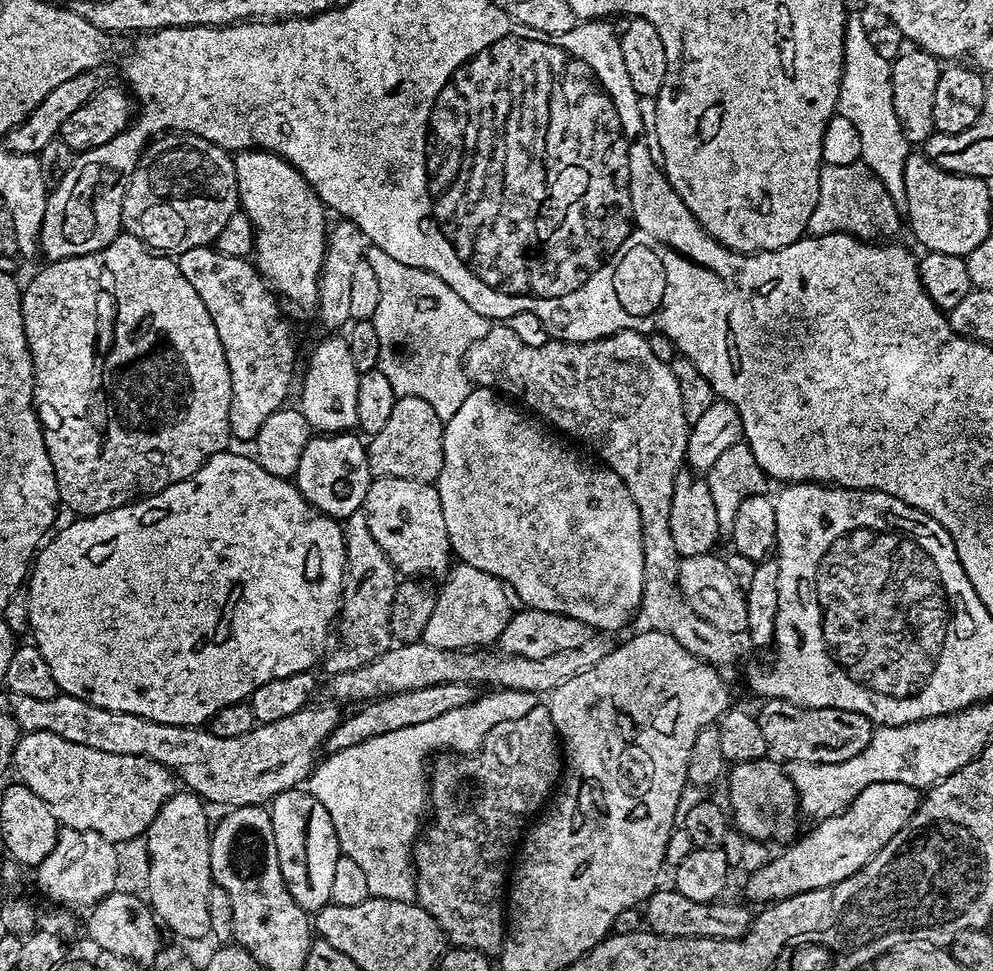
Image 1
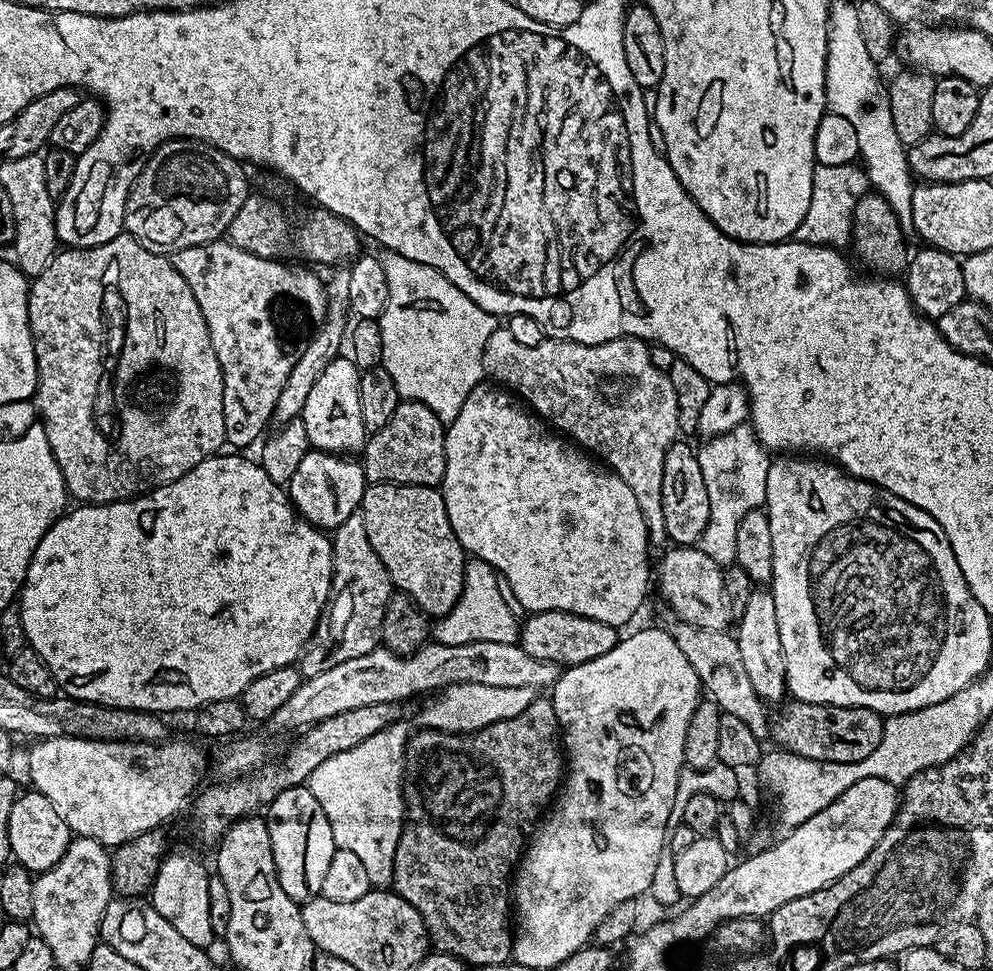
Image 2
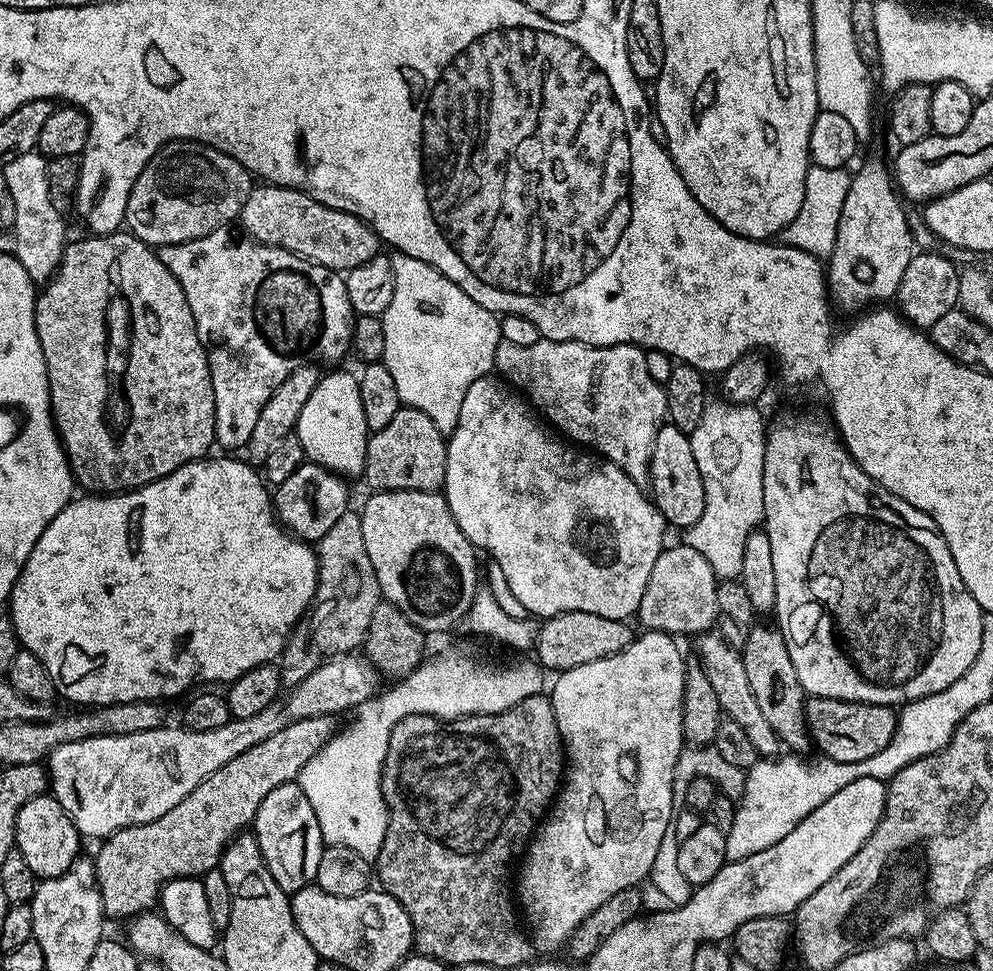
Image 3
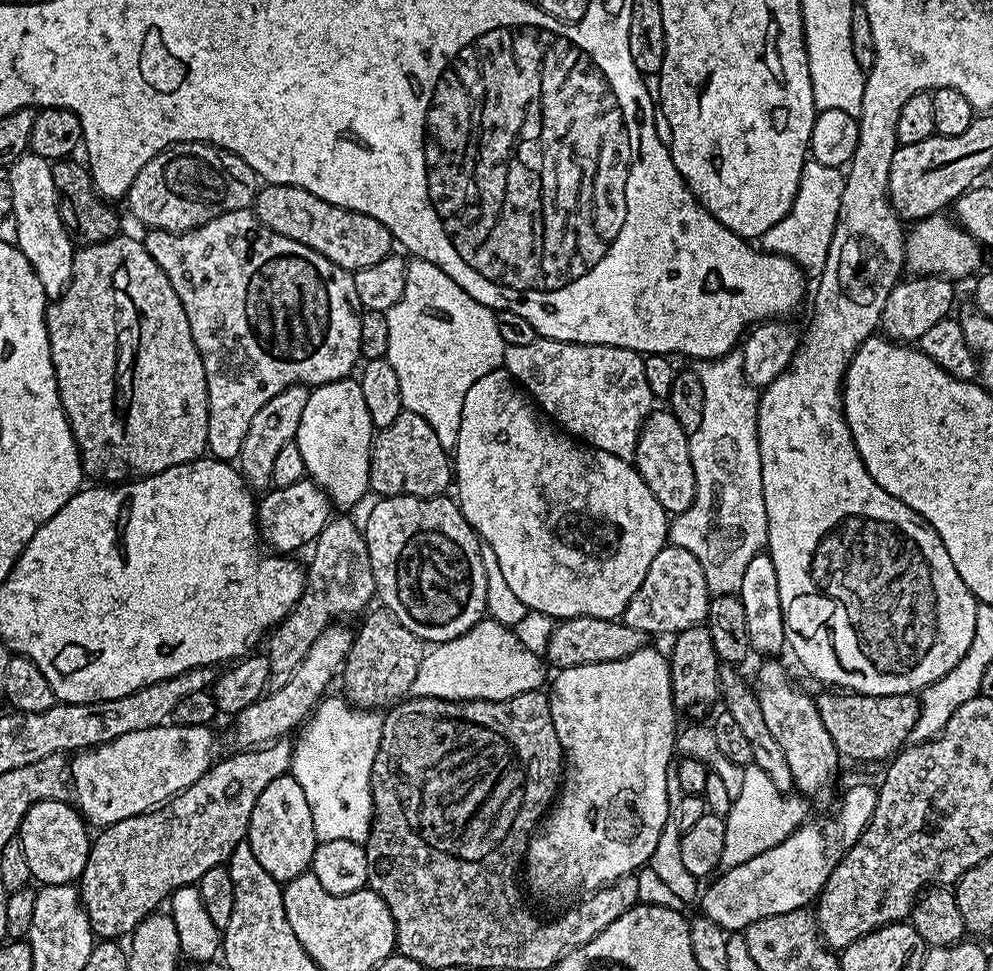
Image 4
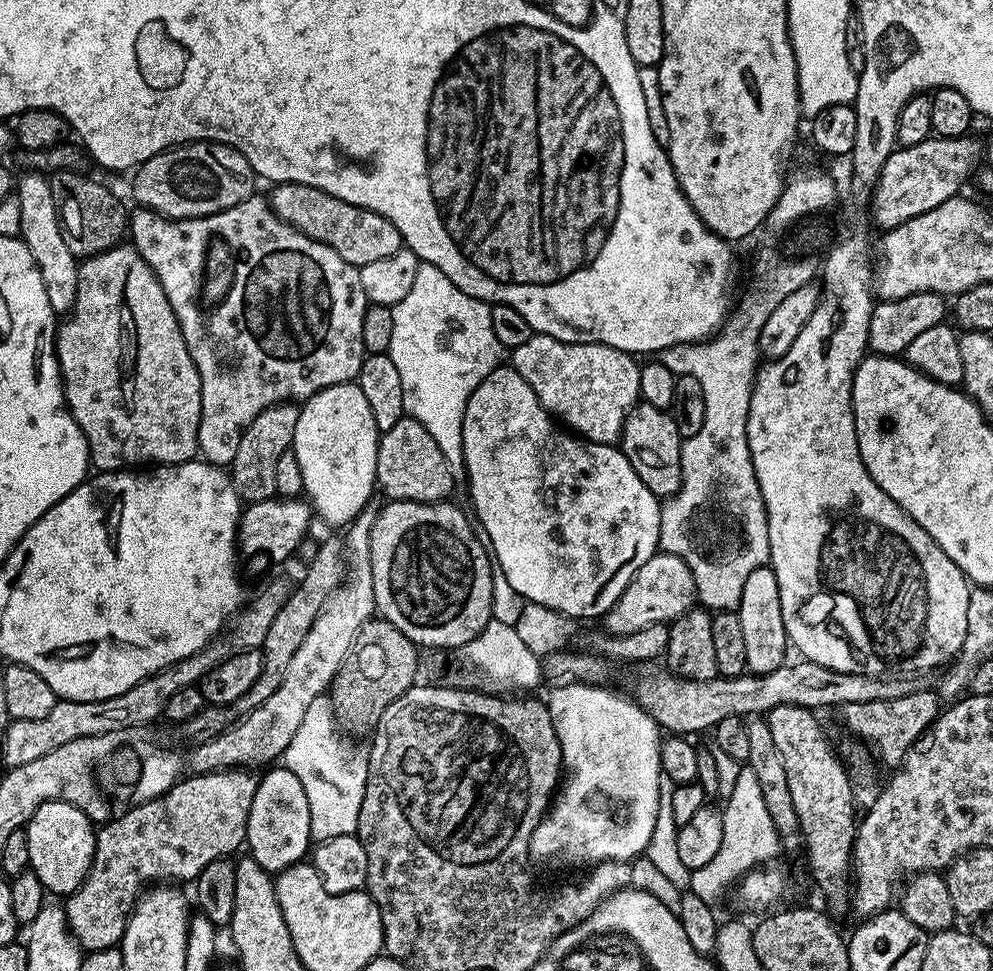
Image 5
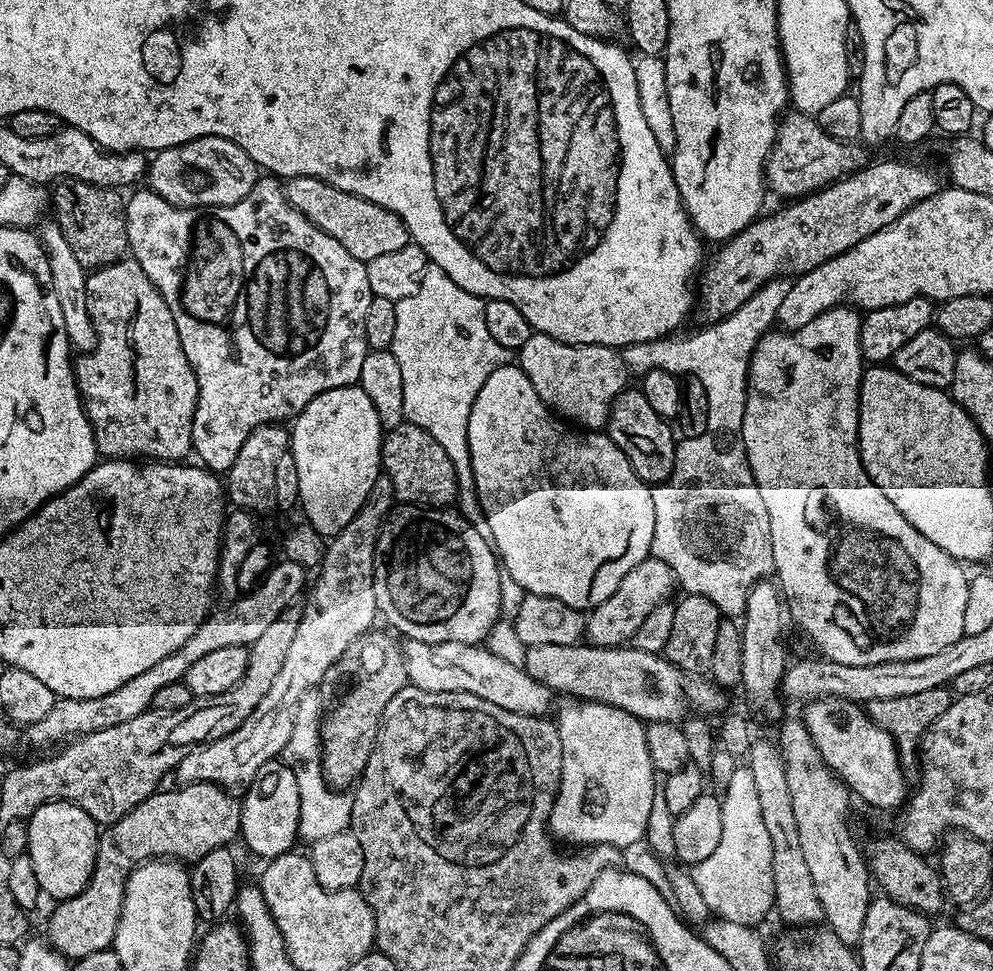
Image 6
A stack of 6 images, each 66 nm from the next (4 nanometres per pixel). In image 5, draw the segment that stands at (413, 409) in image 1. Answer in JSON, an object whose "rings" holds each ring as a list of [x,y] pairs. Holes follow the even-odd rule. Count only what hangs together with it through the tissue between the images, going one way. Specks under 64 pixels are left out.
{"rings":[[[405,415],[380,437],[376,483],[388,500],[413,500],[423,504],[443,501],[454,491],[450,466],[438,450],[438,442],[430,438],[430,430],[414,417]]]}

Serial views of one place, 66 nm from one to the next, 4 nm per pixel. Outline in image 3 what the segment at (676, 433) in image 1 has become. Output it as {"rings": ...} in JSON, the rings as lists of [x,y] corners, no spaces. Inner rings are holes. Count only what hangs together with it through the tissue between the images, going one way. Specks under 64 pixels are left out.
{"rings":[[[541,338],[534,346],[517,346],[501,340],[495,371],[523,393],[557,433],[587,446],[618,466],[635,484],[644,486],[650,480],[652,447],[668,415],[663,383],[655,381],[646,370],[644,353],[638,344],[599,348],[573,340]],[[718,634],[701,635],[696,642],[696,652],[700,655],[697,656],[698,663],[706,670],[706,678],[710,678],[710,687],[714,689],[714,694],[718,697],[721,713],[742,726],[743,733],[750,738],[754,749],[761,757],[775,758],[781,755],[780,739],[774,734],[770,722],[766,722],[762,709],[758,707],[758,702],[754,699],[754,690],[750,690],[743,655],[737,649],[730,647]]]}

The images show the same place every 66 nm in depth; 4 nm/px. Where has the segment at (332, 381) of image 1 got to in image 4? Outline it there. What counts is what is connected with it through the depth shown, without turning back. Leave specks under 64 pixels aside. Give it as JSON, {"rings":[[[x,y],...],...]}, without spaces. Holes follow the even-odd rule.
{"rings":[[[359,379],[335,380],[309,391],[294,443],[298,450],[302,450],[307,475],[337,509],[352,510],[348,508],[354,507],[364,495],[369,495],[373,439],[370,410],[366,410],[366,401],[362,399]]]}

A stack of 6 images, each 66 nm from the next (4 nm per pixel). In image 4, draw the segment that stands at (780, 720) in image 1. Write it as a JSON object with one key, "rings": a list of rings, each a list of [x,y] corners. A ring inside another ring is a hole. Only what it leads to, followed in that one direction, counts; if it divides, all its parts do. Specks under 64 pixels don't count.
{"rings":[[[824,690],[821,696],[815,697],[818,715],[822,718],[822,726],[834,740],[834,746],[841,757],[852,760],[884,760],[891,761],[912,740],[912,731],[920,717],[920,701],[915,695],[890,694],[889,696],[863,696],[857,692],[840,690]]]}

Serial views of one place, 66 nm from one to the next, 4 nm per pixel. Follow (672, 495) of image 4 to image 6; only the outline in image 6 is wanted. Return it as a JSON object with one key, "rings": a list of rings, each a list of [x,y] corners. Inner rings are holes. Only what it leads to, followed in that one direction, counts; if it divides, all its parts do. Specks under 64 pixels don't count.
{"rings":[[[639,387],[624,389],[612,405],[612,414],[608,417],[606,435],[628,455],[630,466],[642,478],[645,484],[655,486],[669,478],[675,468],[675,454],[678,436],[673,425],[650,406],[646,395]]]}

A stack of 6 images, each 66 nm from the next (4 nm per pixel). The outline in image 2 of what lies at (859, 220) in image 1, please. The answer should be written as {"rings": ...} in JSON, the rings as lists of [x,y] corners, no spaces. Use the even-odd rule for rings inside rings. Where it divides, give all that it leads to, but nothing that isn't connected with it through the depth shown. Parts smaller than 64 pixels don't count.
{"rings":[[[859,163],[846,166],[822,166],[814,170],[814,190],[810,190],[810,207],[802,226],[798,226],[795,239],[803,244],[827,244],[844,246],[849,243],[854,210],[863,196],[869,195],[868,174]]]}

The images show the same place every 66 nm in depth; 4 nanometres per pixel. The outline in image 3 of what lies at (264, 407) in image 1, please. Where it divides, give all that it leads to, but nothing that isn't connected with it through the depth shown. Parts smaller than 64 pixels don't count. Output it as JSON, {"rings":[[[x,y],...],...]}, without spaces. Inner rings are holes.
{"rings":[[[225,226],[206,234],[202,238],[194,238],[190,242],[181,244],[165,244],[159,249],[158,255],[162,266],[178,278],[178,286],[182,286],[182,294],[186,294],[186,302],[190,302],[190,314],[194,314],[194,322],[198,330],[198,338],[202,346],[208,351],[208,365],[210,366],[210,378],[214,386],[214,434],[216,444],[224,448],[247,449],[250,442],[250,434],[254,434],[254,425],[258,423],[258,414],[262,414],[262,406],[266,406],[266,401],[270,399],[270,394],[294,374],[294,370],[305,366],[315,365],[316,360],[325,360],[332,364],[335,360],[340,360],[344,355],[349,355],[352,347],[352,326],[354,323],[354,313],[347,293],[347,282],[345,277],[339,272],[331,272],[326,266],[307,260],[304,256],[294,254],[285,248],[270,246],[269,244],[259,244],[258,241],[249,238],[247,235],[239,234],[235,236],[231,227]]]}

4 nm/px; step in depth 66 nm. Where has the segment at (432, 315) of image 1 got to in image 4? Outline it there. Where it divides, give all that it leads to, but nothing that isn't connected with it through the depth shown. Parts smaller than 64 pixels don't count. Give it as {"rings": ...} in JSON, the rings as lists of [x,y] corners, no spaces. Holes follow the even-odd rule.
{"rings":[[[412,258],[406,270],[406,290],[386,315],[390,326],[386,358],[398,374],[405,409],[426,418],[444,448],[455,449],[466,390],[504,362],[506,345],[498,334],[496,312],[470,298],[438,265]]]}

